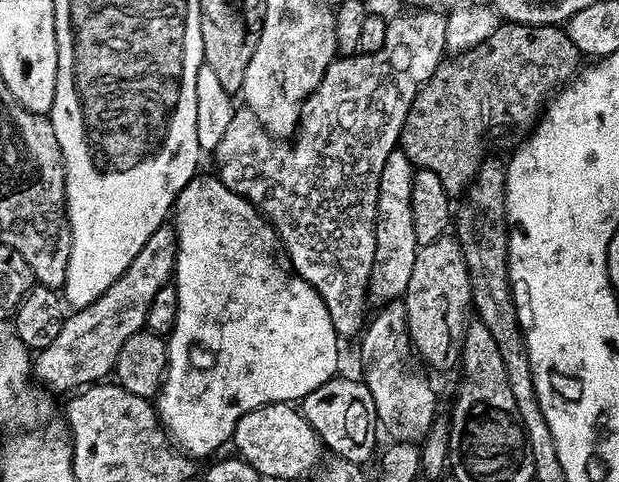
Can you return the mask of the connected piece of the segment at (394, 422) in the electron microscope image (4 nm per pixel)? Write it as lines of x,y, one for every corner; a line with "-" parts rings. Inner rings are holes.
398,299
382,304
377,314
368,318
360,334
361,361
365,364
363,380
371,391
377,419
382,430
390,433
394,442
421,443
428,435
437,411
437,397
433,385
417,369
409,366
411,346
405,328
405,303

